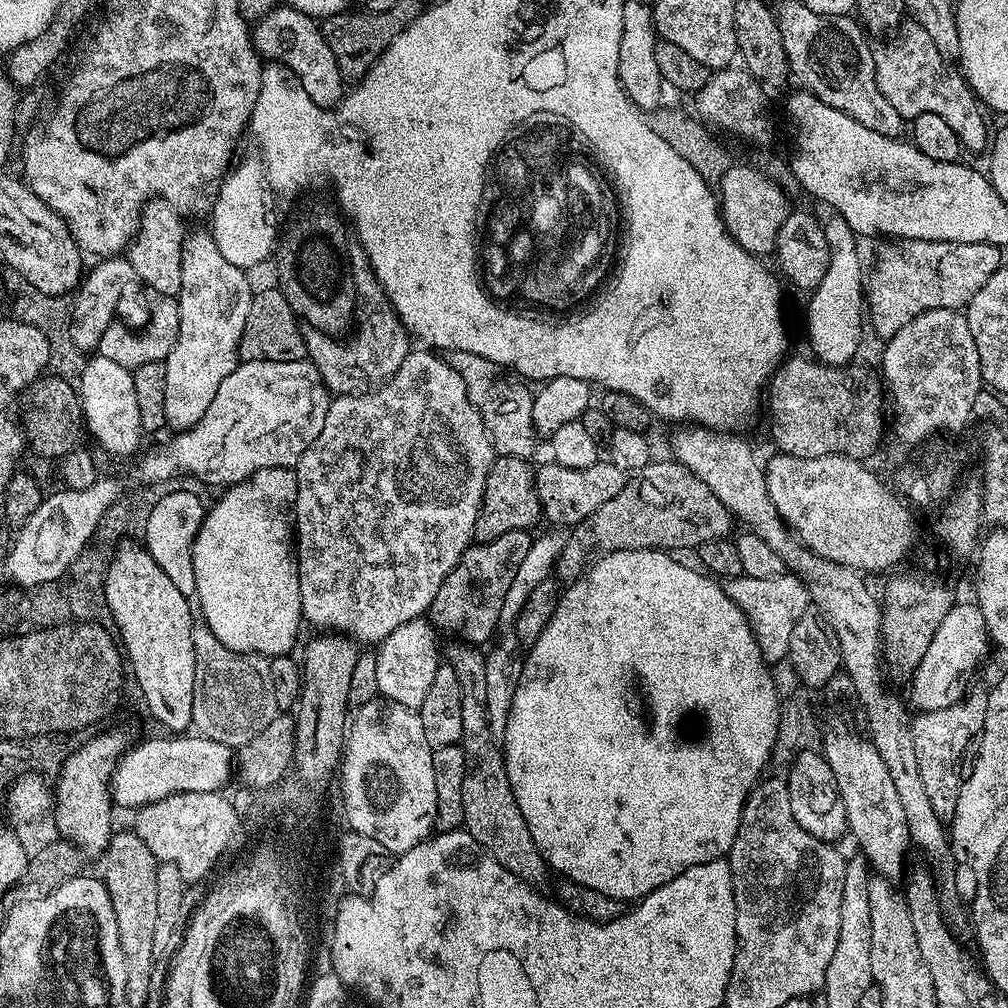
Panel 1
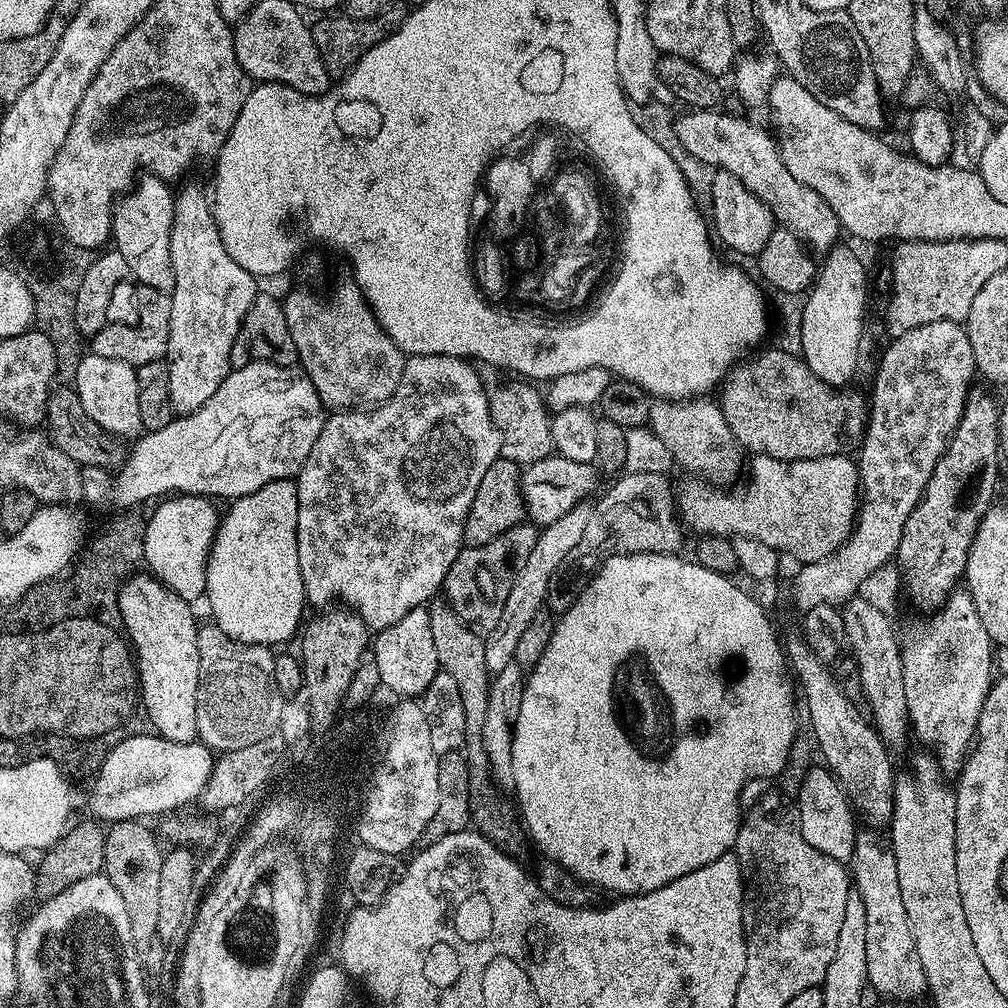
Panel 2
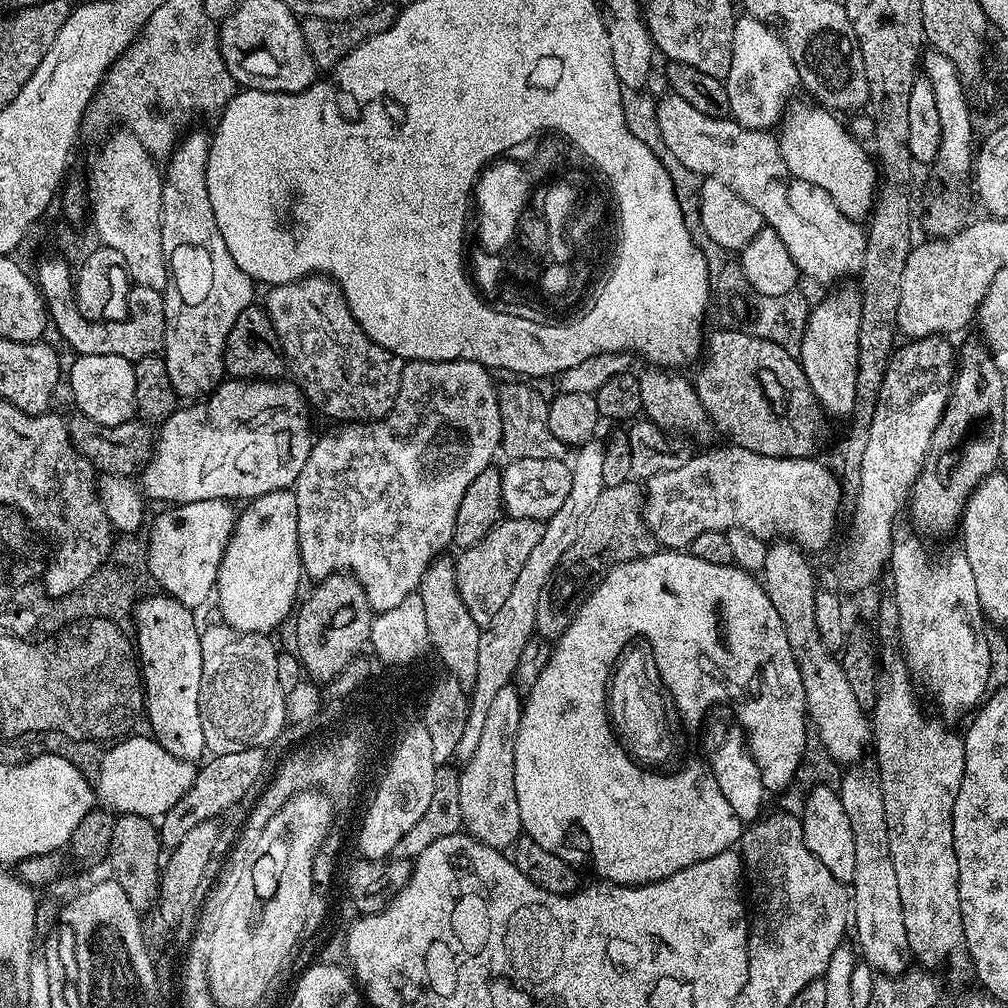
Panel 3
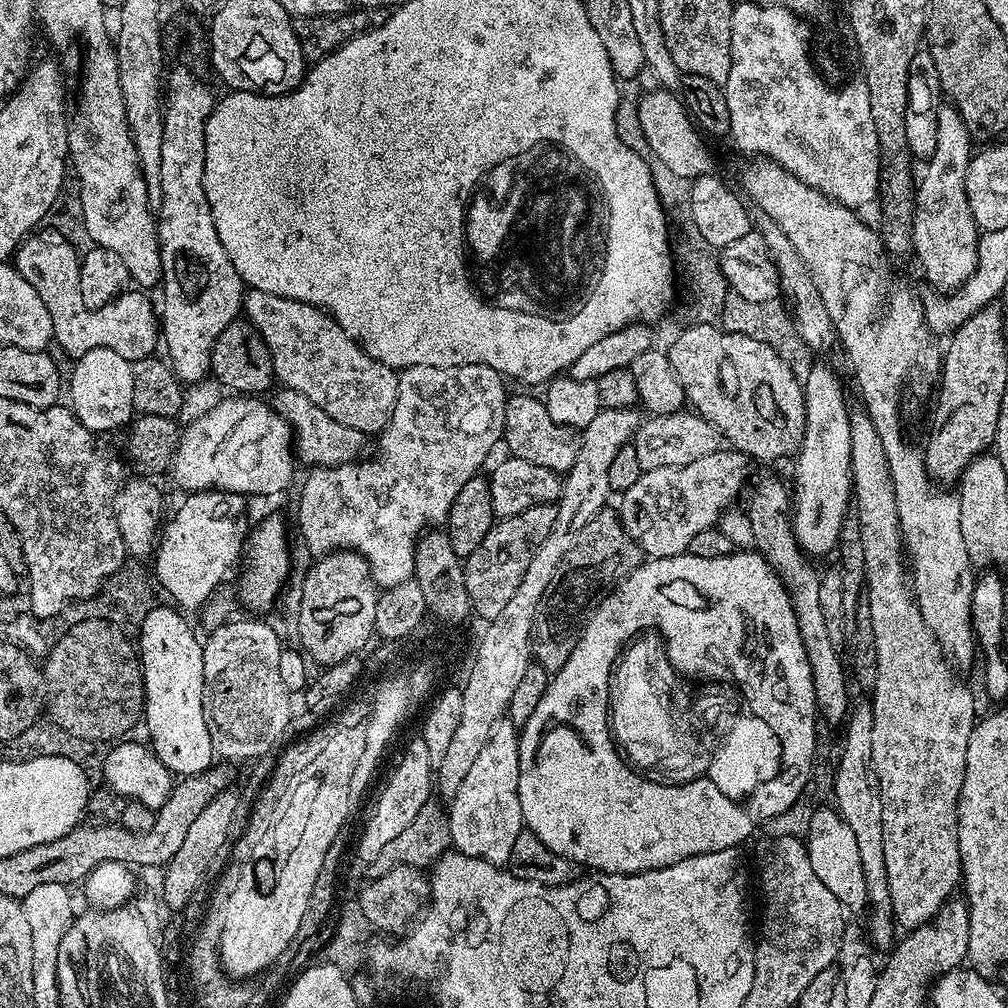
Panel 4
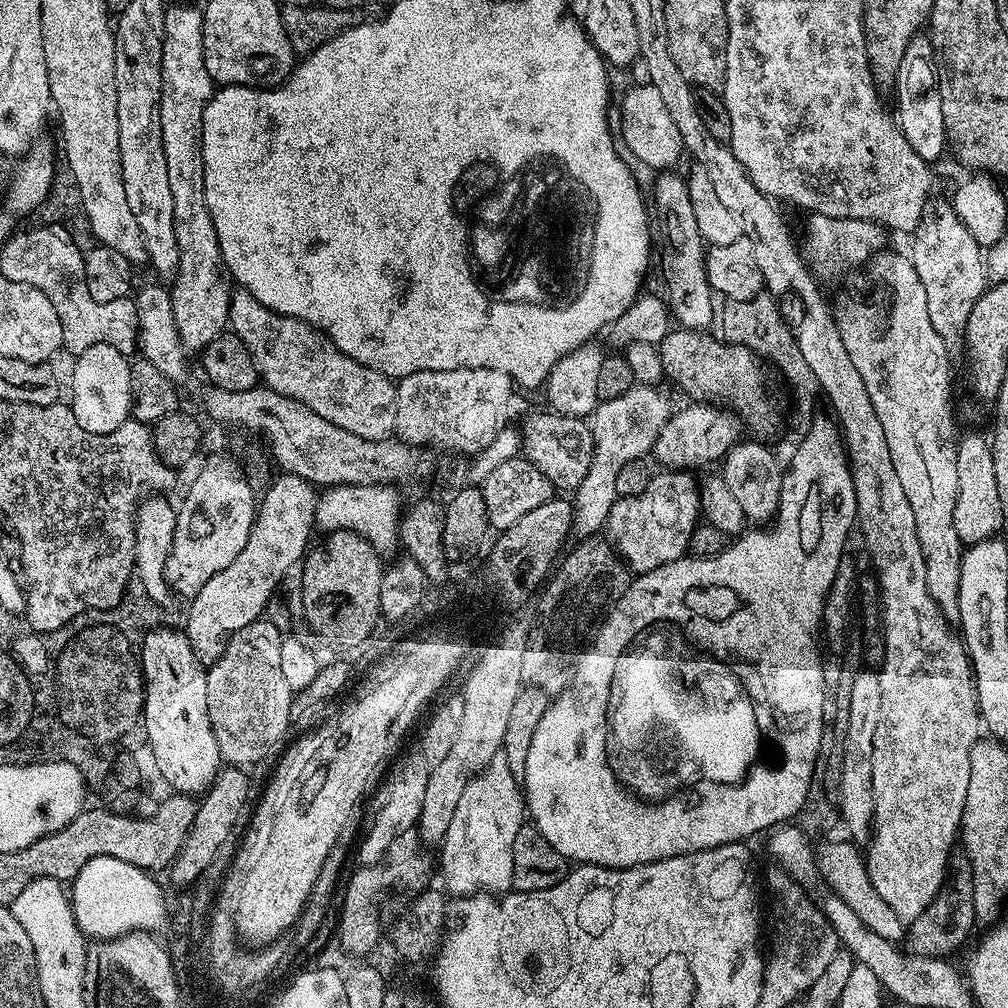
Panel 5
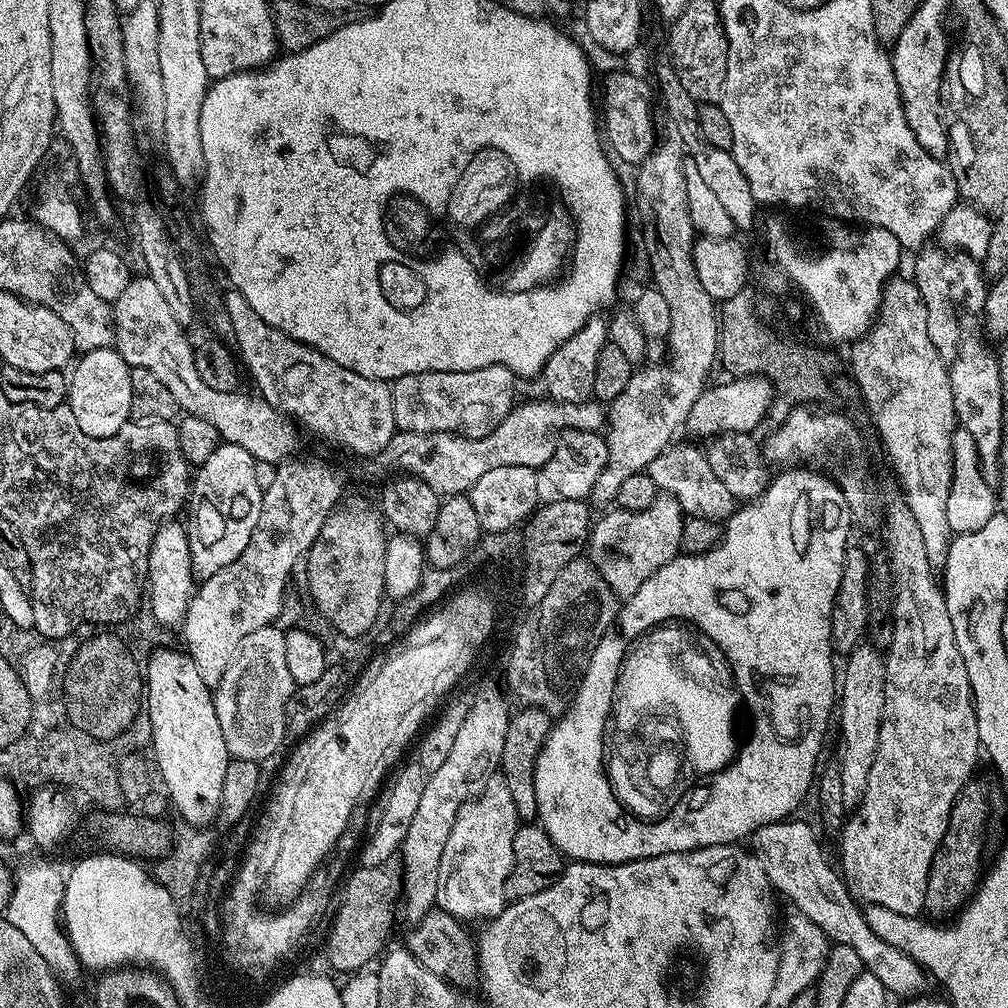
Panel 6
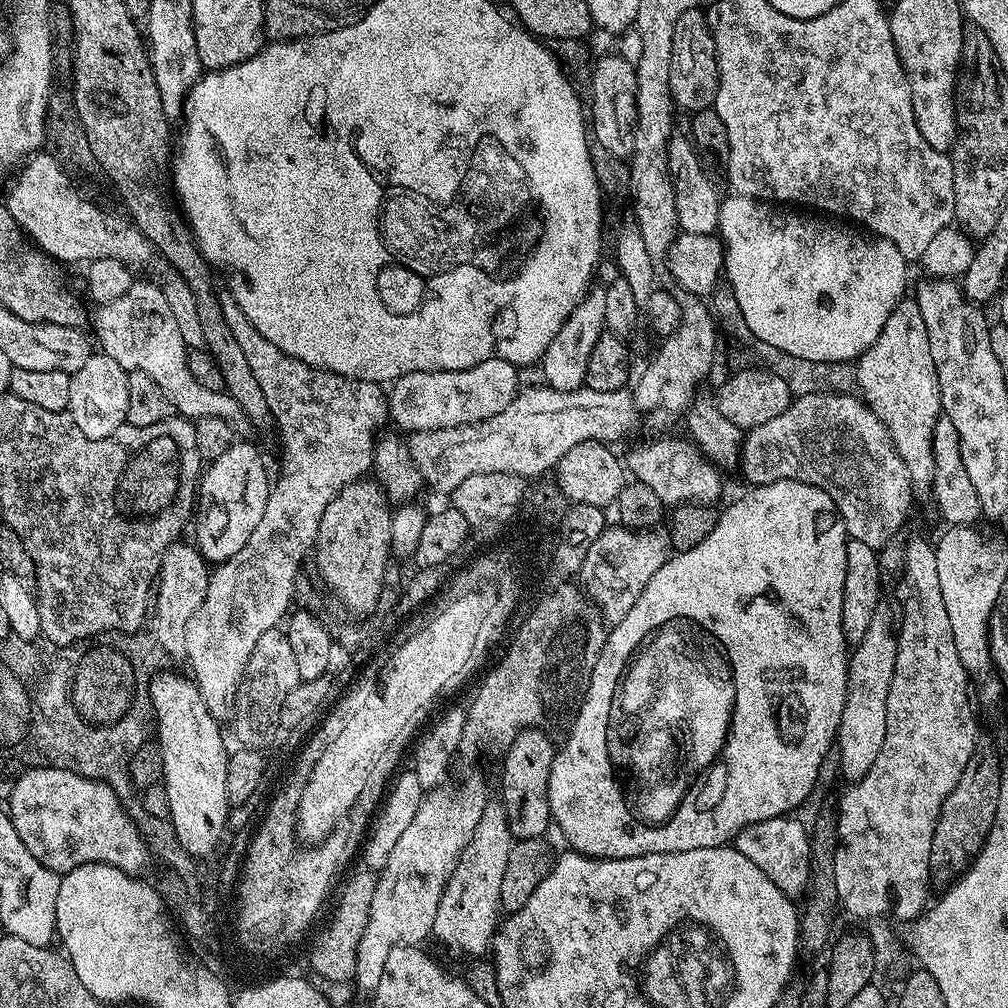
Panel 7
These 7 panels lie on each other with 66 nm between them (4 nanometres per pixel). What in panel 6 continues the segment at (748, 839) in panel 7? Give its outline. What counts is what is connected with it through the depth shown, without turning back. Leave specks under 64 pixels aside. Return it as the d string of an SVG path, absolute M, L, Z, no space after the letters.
M785 818L773 820L760 827L750 837L751 851L758 858L766 878L773 889L792 903L795 911L801 912L827 934L832 944L851 946L862 958L865 969L882 982L887 993L893 997L911 998L925 991L925 969L901 948L878 938L866 922L857 897L850 891L843 875L828 865L821 841L811 829L809 821Z

